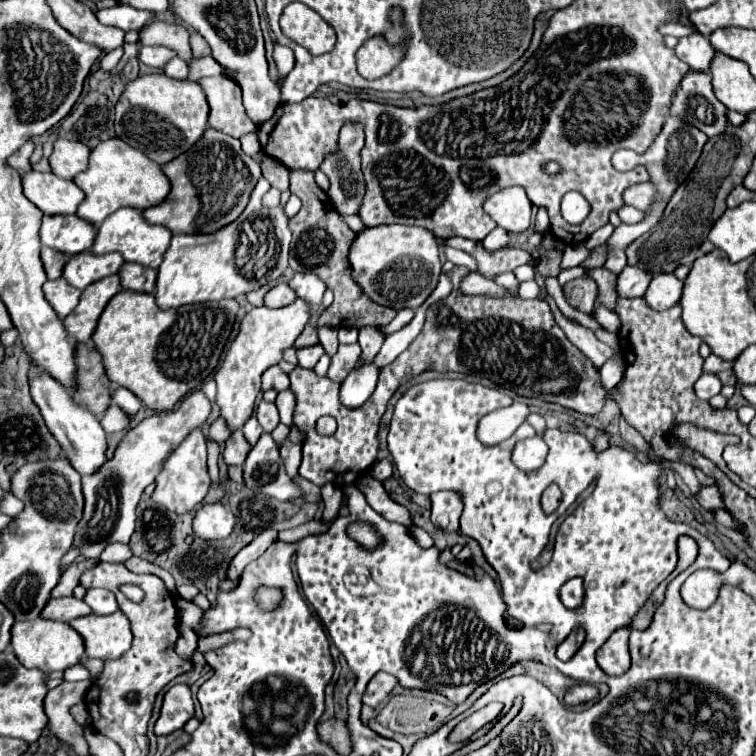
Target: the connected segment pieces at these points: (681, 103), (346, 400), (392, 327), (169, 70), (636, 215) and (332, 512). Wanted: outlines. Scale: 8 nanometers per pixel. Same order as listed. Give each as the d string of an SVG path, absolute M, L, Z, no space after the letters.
M696 70L686 72L680 86L676 86L668 114L698 126L706 136L716 136L726 126L726 106L716 100L710 74L696 74Z
M366 364L360 368L354 368L348 378L340 384L340 404L348 408L356 408L370 398L370 394L376 388L378 380L378 366Z
M400 310L400 312L396 314L396 318L394 318L388 326L384 326L382 330L384 330L384 334L392 334L392 332L404 328L412 318L414 318L414 310Z
M174 56L168 66L164 66L164 74L168 74L170 78L186 78L188 76L188 64L184 60L180 60L178 56Z
M622 206L618 210L618 214L620 214L620 220L624 224L636 224L636 222L640 222L644 218L644 214L640 210L636 210L634 206Z
M324 484L322 490L320 490L320 496L322 496L322 502L324 502L324 520L330 522L338 516L338 508L342 504L342 490L336 486L336 484Z

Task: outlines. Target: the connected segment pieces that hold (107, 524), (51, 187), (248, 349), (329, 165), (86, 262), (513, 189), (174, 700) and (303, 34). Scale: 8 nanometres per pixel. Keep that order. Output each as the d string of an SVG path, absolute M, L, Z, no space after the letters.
M192 390L178 410L158 412L144 418L136 428L128 430L122 438L116 454L108 460L96 474L82 478L84 492L84 514L76 528L76 538L72 548L80 550L82 558L94 560L102 554L108 544L122 542L128 544L134 522L136 522L136 504L144 492L144 488L154 482L160 474L166 458L176 450L176 446L186 438L186 434L204 424L210 414L210 400L202 390Z
M28 172L22 176L24 196L44 214L74 214L84 200L84 192L72 182L52 172Z
M298 298L290 306L284 306L278 310L272 310L266 306L252 308L240 320L238 336L234 338L234 342L230 344L228 352L224 354L220 366L214 372L214 380L218 384L216 402L220 406L222 418L226 418L226 422L230 424L232 430L240 430L244 426L244 422L252 416L254 402L260 392L262 372L282 360L282 350L290 348L294 344L294 340L300 336L300 332L304 330L306 322L310 318L308 312L310 312L308 302Z
M348 124L340 130L336 154L328 154L328 158L324 158L324 162L320 164L320 170L330 180L328 198L332 200L336 210L342 212L342 214L356 214L358 206L362 202L362 196L364 196L364 178L362 178L362 170L360 170L360 150L362 150L362 146L364 146L362 126Z
M80 252L76 256L70 256L66 266L64 266L64 278L70 282L70 286L84 290L88 284L106 278L110 274L116 274L118 268L122 266L122 256L120 254L106 254L106 256L96 256L92 252Z
M510 186L484 202L484 212L506 232L522 232L530 226L532 202L522 186Z
M174 684L164 694L160 718L156 720L154 732L158 736L170 734L170 732L182 728L192 716L194 716L194 704L192 704L190 688L186 684Z
M298 2L284 8L280 28L290 40L302 48L308 48L310 54L326 54L336 42L334 30L314 10Z

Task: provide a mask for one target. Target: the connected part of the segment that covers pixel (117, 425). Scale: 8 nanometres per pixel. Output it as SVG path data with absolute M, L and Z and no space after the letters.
M116 404L108 406L104 418L100 420L100 424L102 424L102 428L104 428L106 434L114 434L114 432L124 430L128 426L128 422L130 422L130 418Z

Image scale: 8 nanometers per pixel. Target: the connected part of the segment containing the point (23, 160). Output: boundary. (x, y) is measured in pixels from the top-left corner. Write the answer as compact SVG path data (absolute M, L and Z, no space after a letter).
M28 140L20 150L16 150L16 152L8 158L8 164L10 164L12 168L16 168L18 172L28 172L28 170L30 170L28 158L30 158L32 152L34 152L34 142Z

